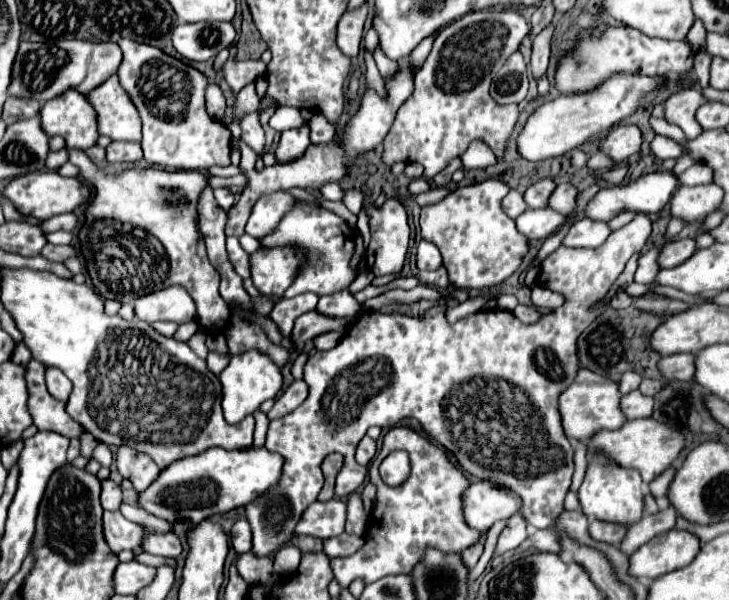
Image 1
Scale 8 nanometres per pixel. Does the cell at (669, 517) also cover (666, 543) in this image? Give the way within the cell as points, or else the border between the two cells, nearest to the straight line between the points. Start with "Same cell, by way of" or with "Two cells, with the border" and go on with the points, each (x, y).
Two cells, with the border (630, 555), (641, 548), (641, 546), (647, 544), (649, 540), (655, 538), (655, 536), (664, 534), (676, 527)

